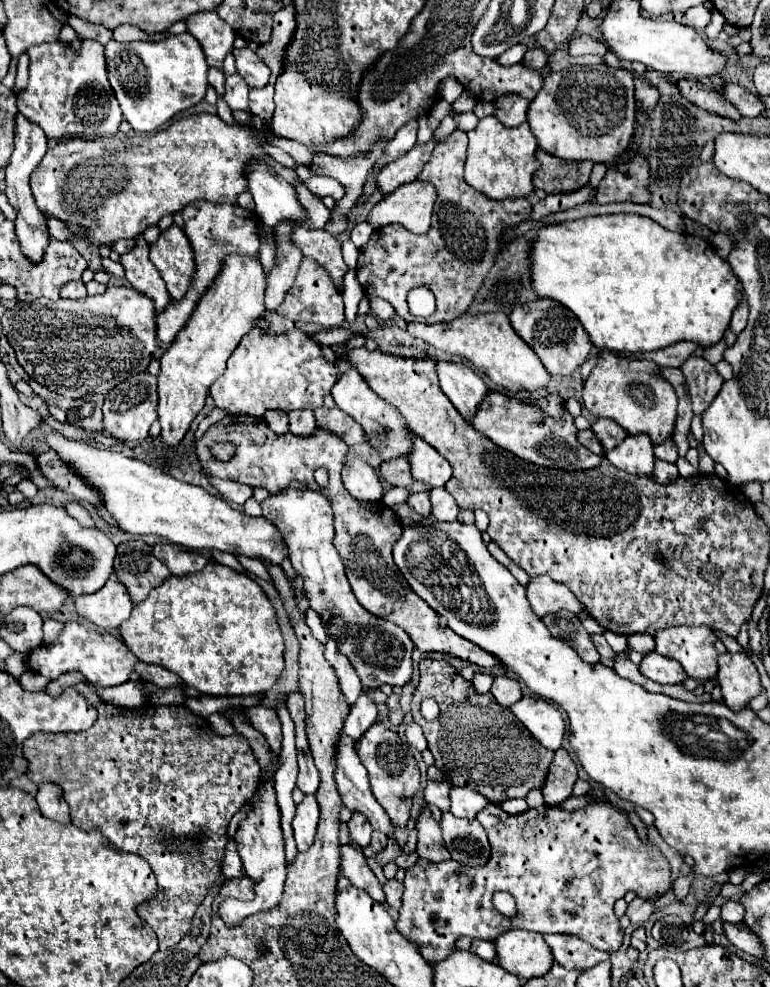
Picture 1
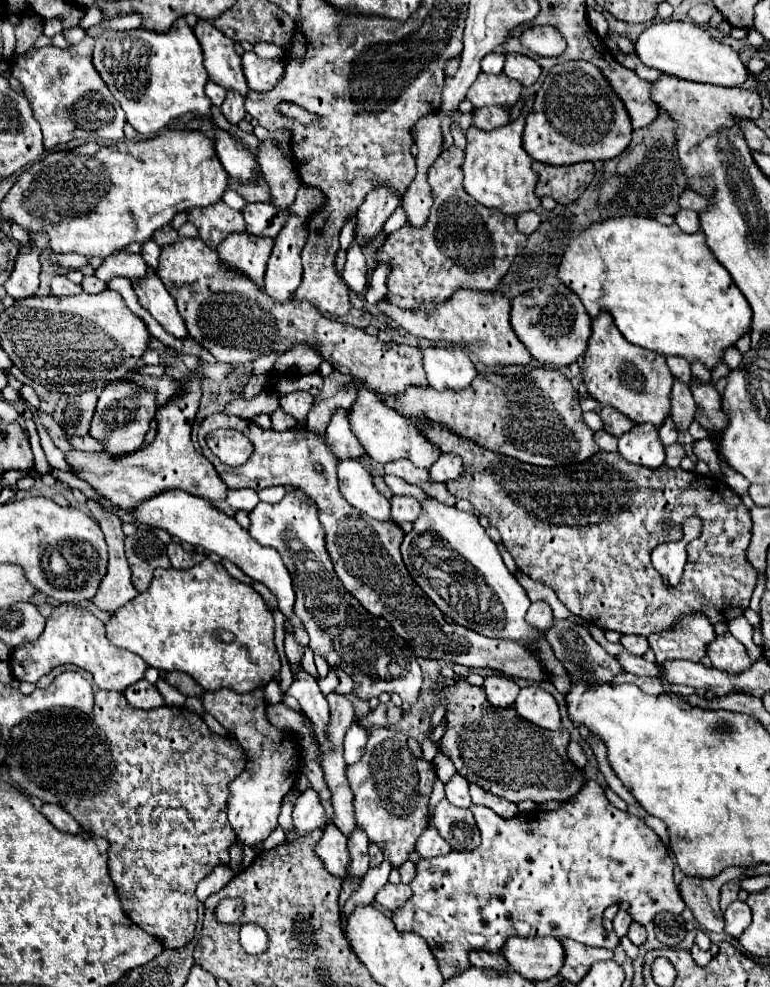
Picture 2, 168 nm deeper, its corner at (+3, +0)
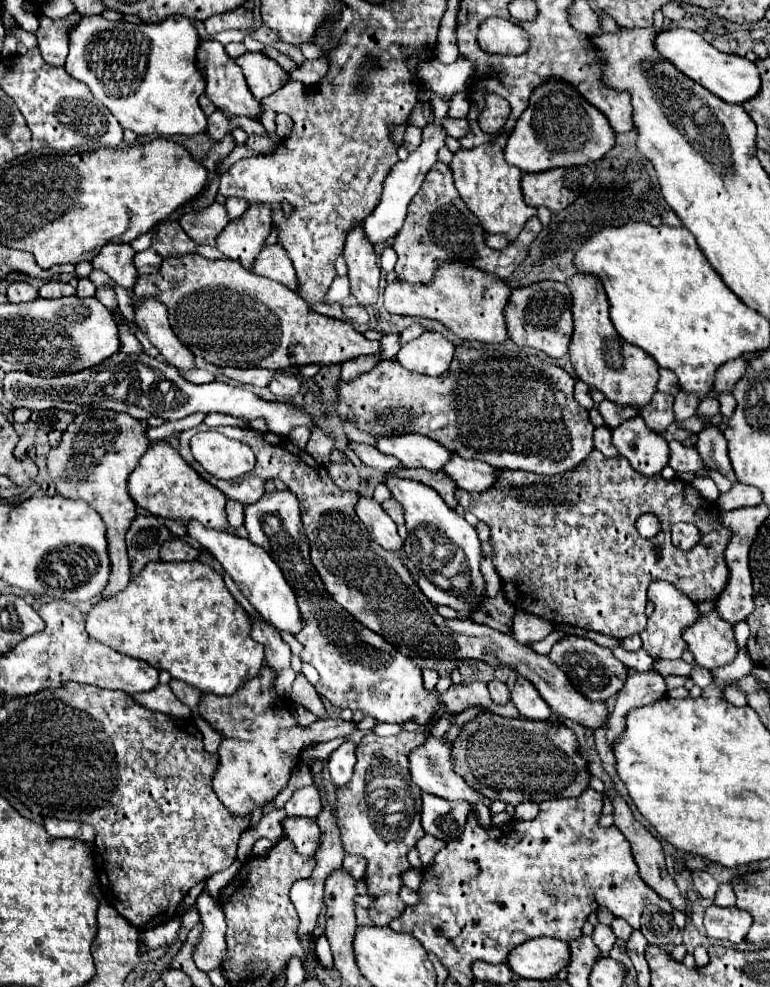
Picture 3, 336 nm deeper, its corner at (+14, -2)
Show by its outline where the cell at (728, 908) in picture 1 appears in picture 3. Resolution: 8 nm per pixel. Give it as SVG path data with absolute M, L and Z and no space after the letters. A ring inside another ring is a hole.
M711 905L705 911L705 929L707 937L741 943L751 927L753 919L749 913L737 907L717 907Z

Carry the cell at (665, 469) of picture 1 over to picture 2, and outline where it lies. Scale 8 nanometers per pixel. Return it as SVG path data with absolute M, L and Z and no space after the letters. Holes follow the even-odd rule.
M674 443L674 445L666 447L666 461L664 461L664 465L666 467L678 467L682 457L684 457L684 447L680 443Z

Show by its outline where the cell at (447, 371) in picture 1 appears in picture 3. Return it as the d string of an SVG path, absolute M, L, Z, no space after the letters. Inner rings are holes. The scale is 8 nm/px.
M427 331L417 339L405 343L397 353L397 361L409 371L435 377L449 369L453 353L455 347L443 335Z

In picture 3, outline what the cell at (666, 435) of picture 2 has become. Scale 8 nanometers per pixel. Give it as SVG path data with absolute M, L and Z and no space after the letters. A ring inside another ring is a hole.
M657 391L649 405L639 409L641 419L657 433L663 433L673 423L673 397Z

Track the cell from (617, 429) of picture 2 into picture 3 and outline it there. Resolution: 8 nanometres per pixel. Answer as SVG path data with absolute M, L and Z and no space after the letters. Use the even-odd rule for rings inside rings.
M603 399L599 403L599 411L605 419L605 423L613 429L613 427L619 427L623 421L631 419L631 417L637 417L637 409L635 407L621 407L619 403L609 403L607 399Z

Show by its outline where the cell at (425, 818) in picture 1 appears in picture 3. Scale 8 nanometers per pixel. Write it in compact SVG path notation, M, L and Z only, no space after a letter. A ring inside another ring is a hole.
M425 835L425 837L417 843L417 849L419 849L419 855L421 855L423 867L431 867L437 851L441 851L445 845L447 845L445 841L433 839L433 835Z

